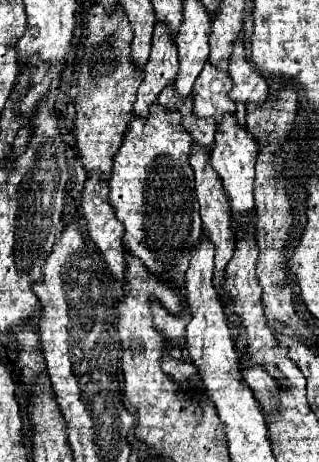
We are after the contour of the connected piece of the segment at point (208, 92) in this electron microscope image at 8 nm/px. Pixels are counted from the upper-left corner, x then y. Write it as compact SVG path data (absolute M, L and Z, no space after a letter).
M207 62L193 86L193 114L197 118L213 118L215 122L221 122L225 114L235 114L235 104L227 98L231 86L229 74Z

